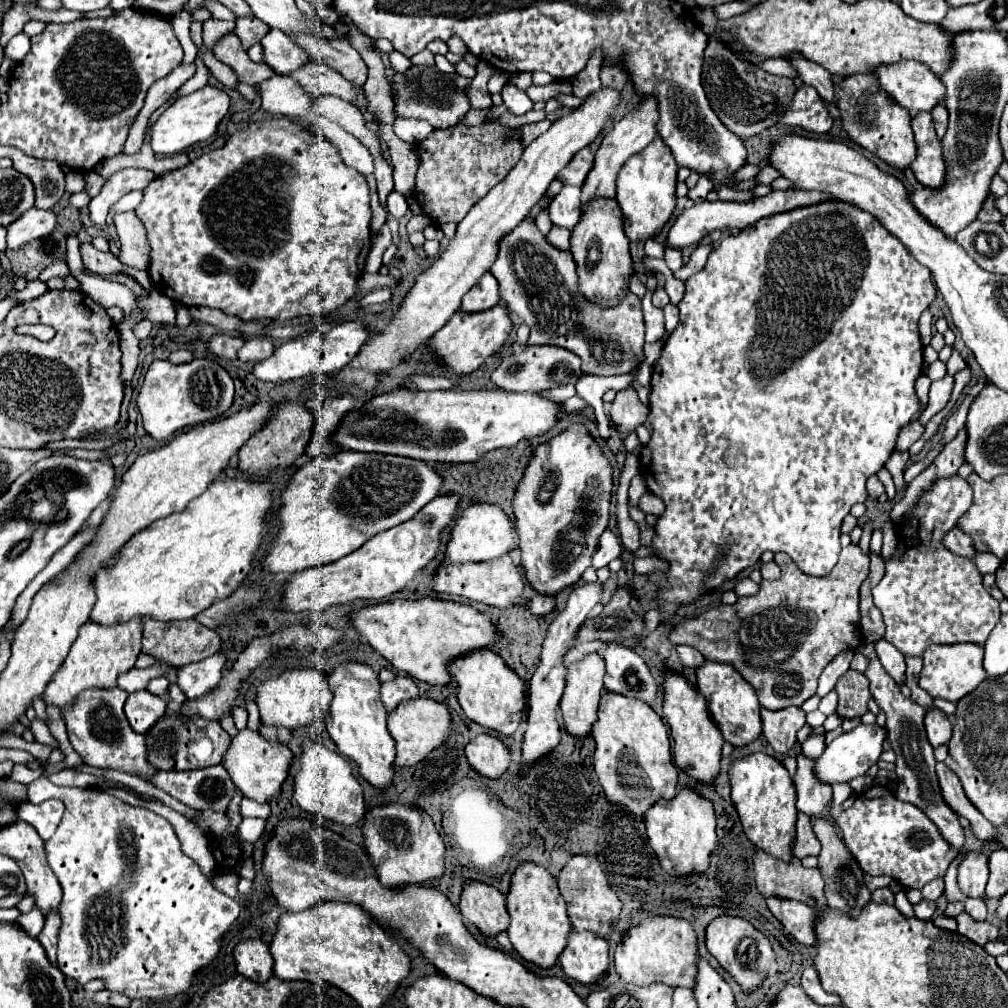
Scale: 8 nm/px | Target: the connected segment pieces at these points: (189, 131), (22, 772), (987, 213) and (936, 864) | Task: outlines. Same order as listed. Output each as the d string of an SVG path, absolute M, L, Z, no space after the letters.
M206 85L190 95L178 97L174 101L174 105L170 105L156 123L152 123L150 127L150 147L156 155L174 155L180 153L182 149L198 143L198 141L206 141L216 133L216 127L220 123L220 119L226 115L230 105L230 97L224 91Z
M15 764L10 775L10 779L27 785L35 779L41 777L44 769L45 765L42 764L40 764L39 768L35 771L29 769L26 764Z
M990 195L982 207L982 211L978 213L978 219L980 221L992 221L992 223L1000 223L1002 221L1002 215L998 213L996 205L994 205L994 197Z
M872 785L860 793L854 805L838 815L836 823L846 847L868 875L888 875L912 889L922 889L928 881L944 875L956 857L936 825L918 807L896 799L886 785Z

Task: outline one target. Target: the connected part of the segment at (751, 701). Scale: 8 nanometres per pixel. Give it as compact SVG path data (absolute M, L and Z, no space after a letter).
M708 659L696 669L696 687L706 697L710 715L714 723L718 725L724 741L732 743L734 747L746 745L760 737L762 733L762 721L760 721L760 703L754 695L754 689L730 667L728 663L710 663Z

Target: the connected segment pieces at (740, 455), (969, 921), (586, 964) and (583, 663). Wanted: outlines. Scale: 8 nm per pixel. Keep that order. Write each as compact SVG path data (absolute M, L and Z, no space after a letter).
M826 201L826 203L818 203L818 205L810 205L810 207L800 207L800 209L794 209L794 211L784 211L784 213L778 213L778 215L770 215L766 219L760 219L758 223L746 227L746 231L738 231L736 235L732 237L724 237L720 241L720 245L708 255L708 261L704 265L702 271L698 271L694 277L688 277L686 279L686 293L682 297L682 301L678 303L678 309L680 309L680 321L678 321L678 327L672 331L670 339L664 343L664 349L662 349L662 355L660 359L656 361L654 365L654 371L652 371L652 391L650 391L650 415L648 415L648 421L652 425L652 439L650 443L642 449L642 457L640 457L640 475L644 477L648 489L662 497L664 503L666 503L666 511L664 515L660 515L660 521L656 525L656 539L652 543L652 547L656 549L658 557L666 559L670 563L670 569L666 573L650 573L650 581L654 583L660 583L664 587L664 593L660 597L660 611L662 611L662 619L668 619L670 615L676 613L678 605L682 603L692 603L696 597L700 597L702 593L710 591L710 589L716 589L722 585L722 581L726 579L732 579L736 577L740 571L744 571L746 567L752 567L760 555L768 549L768 551L784 551L792 557L792 561L798 565L800 571L808 573L808 575L826 575L834 569L834 565L838 563L838 555L840 555L840 523L842 519L850 513L850 507L856 505L856 503L864 503L868 499L868 493L866 493L866 479L874 473L878 473L878 469L886 463L886 459L892 455L894 451L894 443L896 443L896 437L898 437L898 431L912 423L920 411L922 411L922 405L920 405L920 399L916 395L916 389L914 389L914 381L916 377L922 373L922 367L924 367L924 359L922 359L922 343L920 343L920 333L918 333L918 319L922 315L922 311L926 311L930 307L930 303L934 301L936 297L936 287L932 285L932 277L930 277L930 271L928 267L920 265L914 257L910 257L910 253L906 251L906 247L902 247L902 243L898 243L898 239L894 239L894 235L890 235L882 223L878 223L878 219L874 219L870 213L862 211L860 207L852 205L852 203L846 203L846 201Z
M960 913L956 921L958 921L958 933L966 935L970 941L978 945L984 945L984 927L982 927L984 923L972 919L968 913Z
M570 931L568 933L568 945L564 947L560 955L560 965L564 973L580 983L596 983L608 969L608 943L602 937L596 937L590 931Z
M588 653L584 659L572 663L568 667L568 675L566 675L566 691L562 695L562 703L560 703L560 711L562 711L562 719L564 719L564 727L576 735L576 737L584 737L590 733L592 723L596 721L596 709L598 709L598 701L602 697L604 691L604 663L602 657L598 653Z

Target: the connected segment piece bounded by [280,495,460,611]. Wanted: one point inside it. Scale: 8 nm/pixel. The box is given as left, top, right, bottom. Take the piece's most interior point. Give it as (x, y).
(386, 564)

